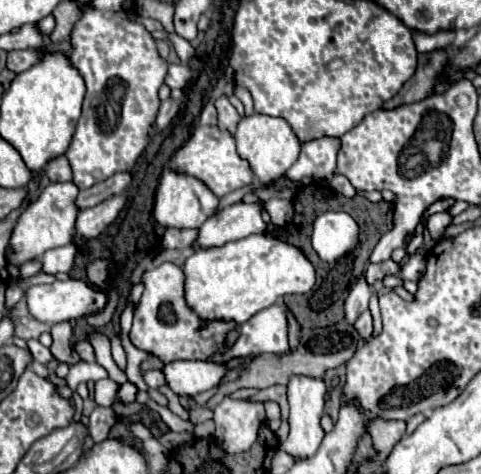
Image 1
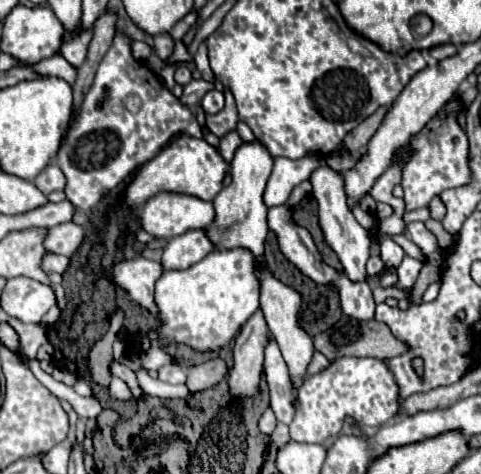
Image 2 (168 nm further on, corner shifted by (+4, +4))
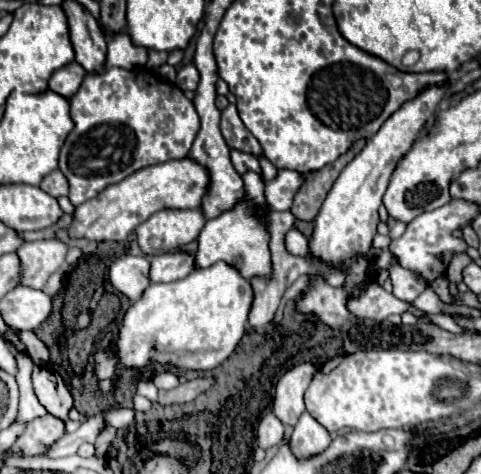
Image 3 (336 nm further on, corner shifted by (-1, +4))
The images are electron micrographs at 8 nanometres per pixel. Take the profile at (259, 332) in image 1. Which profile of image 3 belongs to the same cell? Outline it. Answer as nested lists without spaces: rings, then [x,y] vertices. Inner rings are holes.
[[[310,362],[298,364],[282,374],[276,382],[276,396],[274,396],[274,414],[286,426],[294,426],[304,412],[304,392],[314,376],[316,368]]]

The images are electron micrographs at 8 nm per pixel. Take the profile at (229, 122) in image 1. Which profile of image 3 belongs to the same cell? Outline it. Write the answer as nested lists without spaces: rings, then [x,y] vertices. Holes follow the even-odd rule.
[[[230,150],[230,158],[232,158],[232,164],[238,174],[244,174],[248,168],[252,168],[254,172],[260,172],[260,164],[252,154],[244,154],[240,150]]]

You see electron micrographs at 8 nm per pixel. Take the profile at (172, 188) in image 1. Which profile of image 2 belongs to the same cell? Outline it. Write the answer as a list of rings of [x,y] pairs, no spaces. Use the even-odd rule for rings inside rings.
[[[159,192],[143,206],[141,228],[153,238],[173,238],[195,228],[207,228],[213,218],[215,210],[211,202],[185,194]]]

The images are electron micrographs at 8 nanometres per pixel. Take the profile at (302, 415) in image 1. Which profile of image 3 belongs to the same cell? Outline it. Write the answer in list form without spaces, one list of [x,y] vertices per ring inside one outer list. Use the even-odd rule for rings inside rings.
[[[248,170],[244,176],[244,198],[240,198],[234,208],[222,212],[220,216],[206,222],[198,236],[198,252],[196,252],[196,268],[212,266],[220,260],[232,264],[244,278],[272,278],[272,252],[270,252],[270,232],[264,222],[264,212],[270,212],[264,188],[266,182],[262,174]]]

